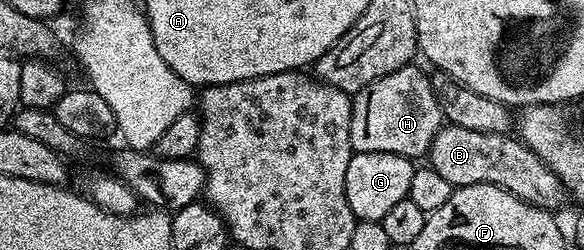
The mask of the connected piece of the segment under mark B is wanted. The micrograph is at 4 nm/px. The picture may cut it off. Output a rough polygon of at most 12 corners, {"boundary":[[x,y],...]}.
{"boundary":[[448,123],[426,161],[454,187],[502,187],[549,211],[558,175],[516,135]]}

